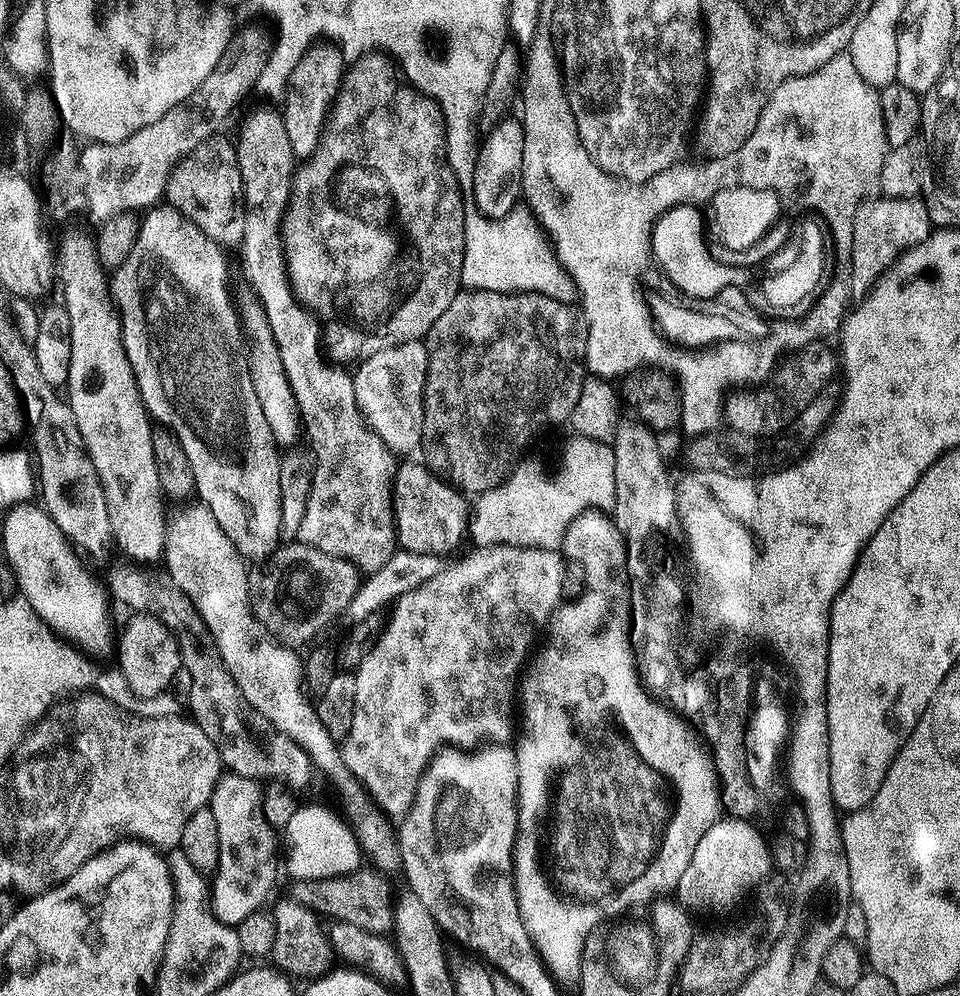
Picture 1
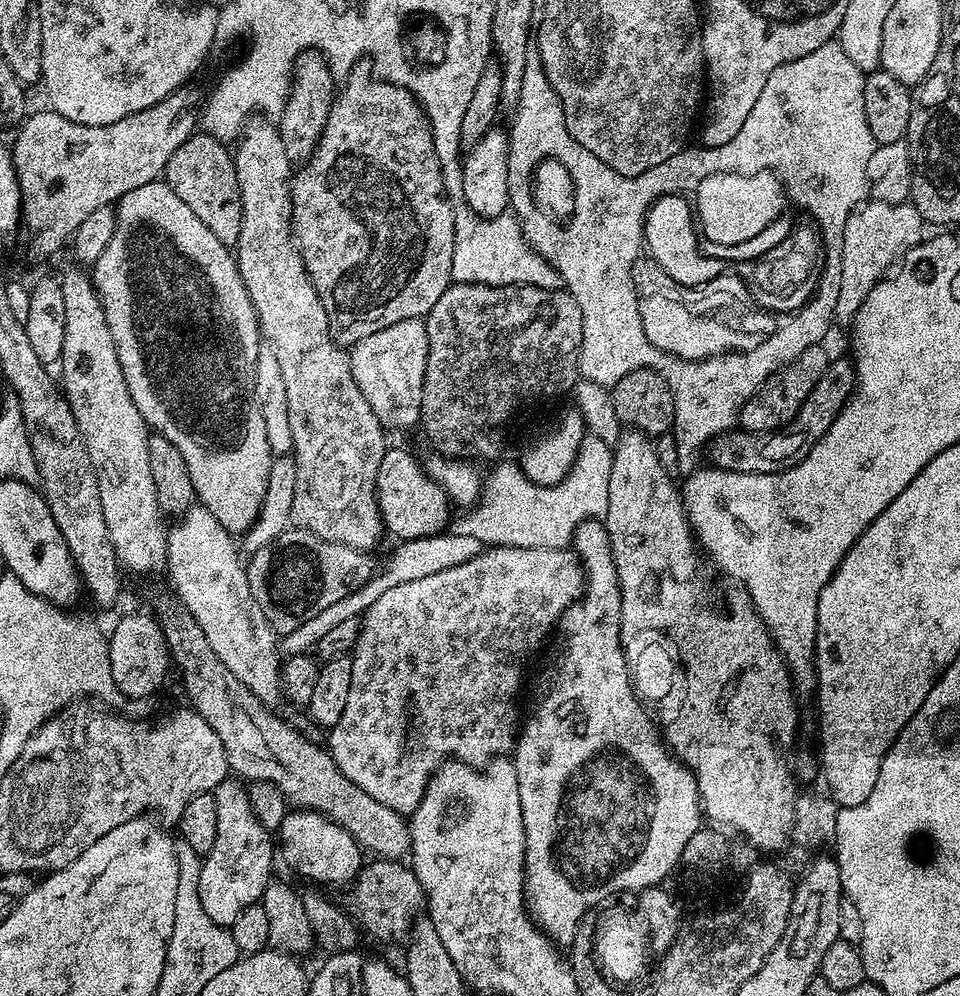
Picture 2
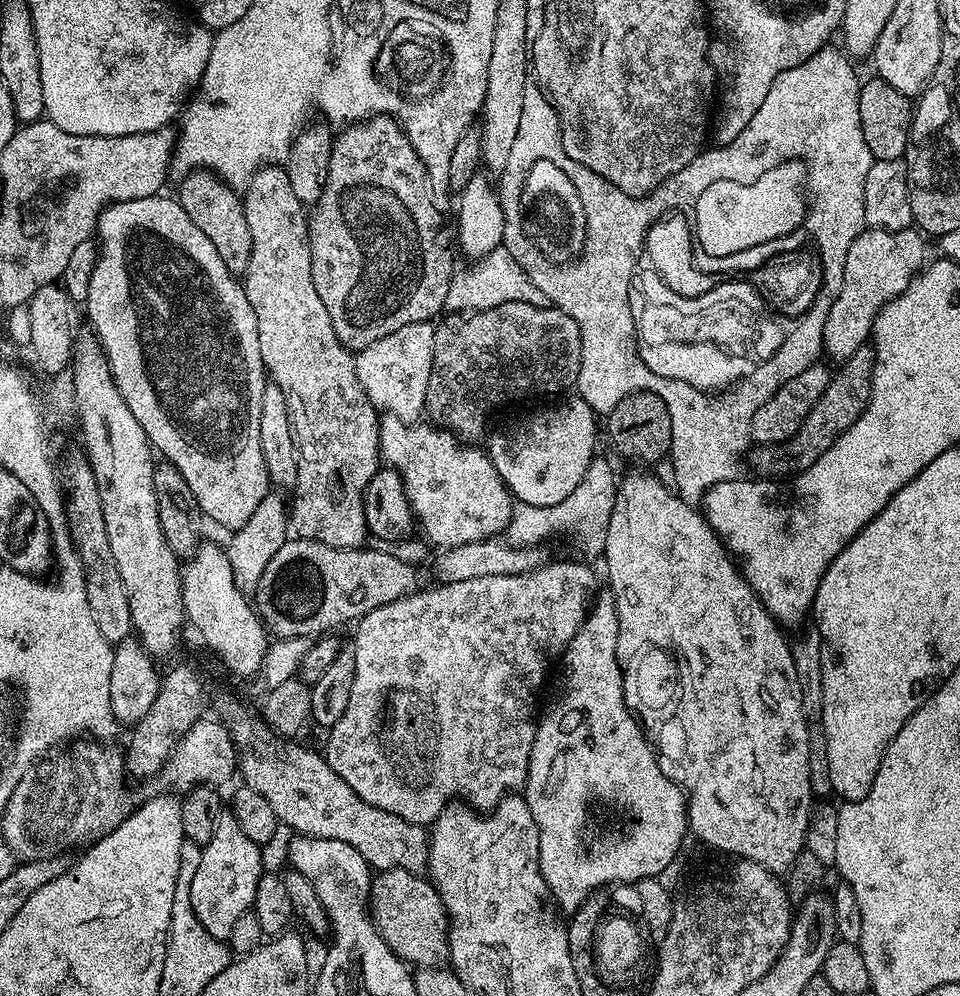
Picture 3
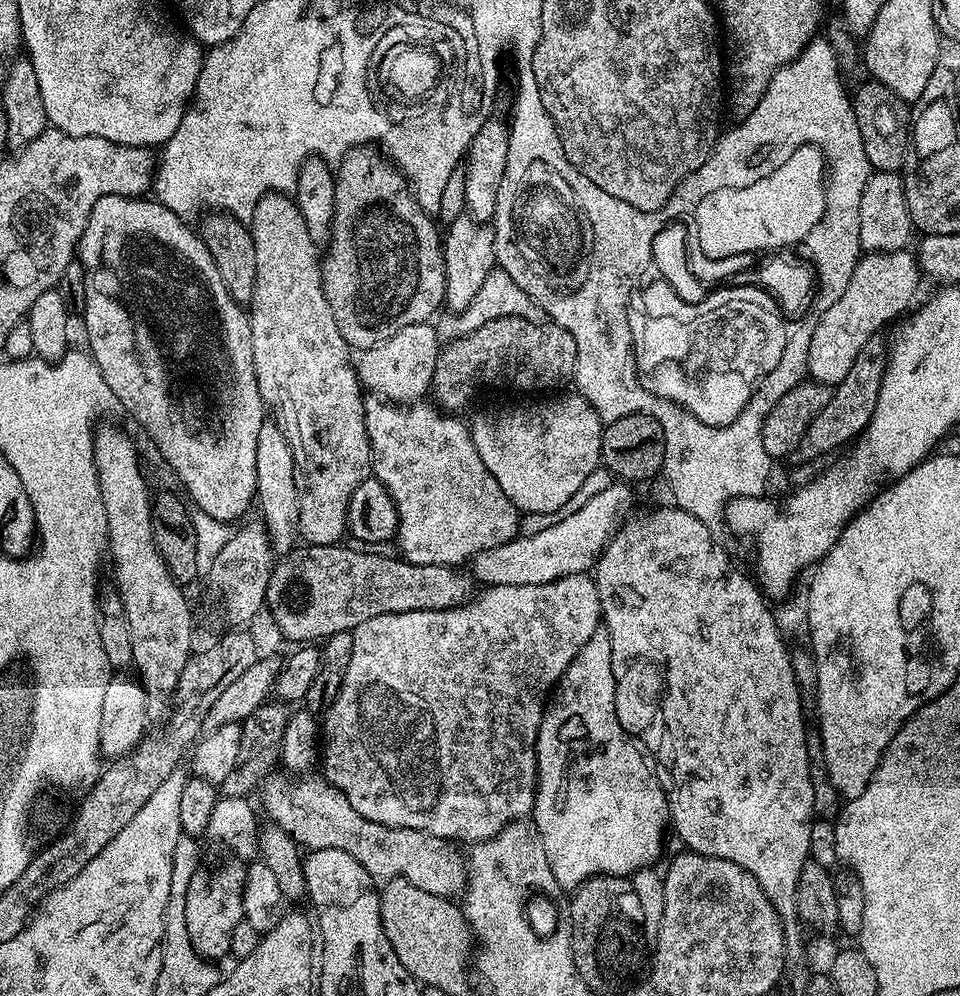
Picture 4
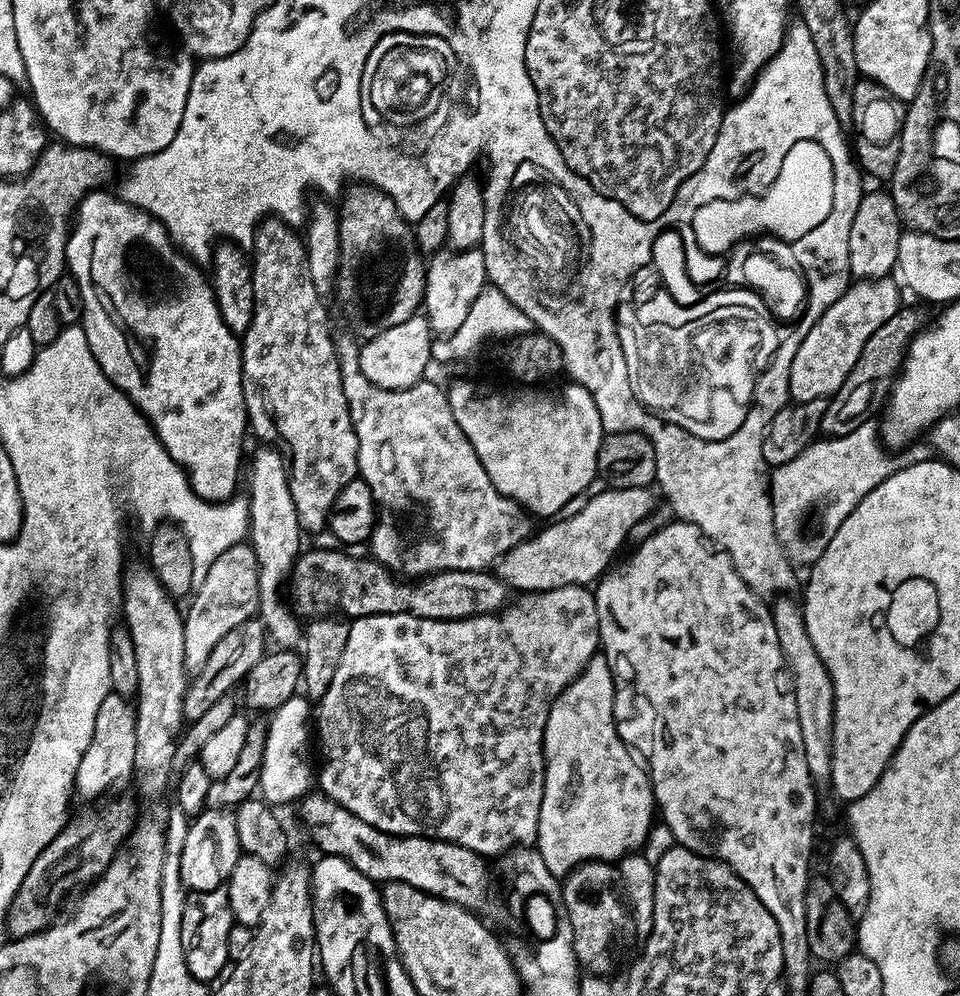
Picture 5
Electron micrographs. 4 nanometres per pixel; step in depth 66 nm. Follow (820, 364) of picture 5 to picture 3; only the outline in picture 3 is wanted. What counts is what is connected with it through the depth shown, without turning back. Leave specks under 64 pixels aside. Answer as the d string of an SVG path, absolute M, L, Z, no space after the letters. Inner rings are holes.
M868 228L856 237L846 257L845 280L824 323L823 351L835 362L843 362L869 343L872 327L882 306L889 304L925 267L925 237L916 230L887 232Z

